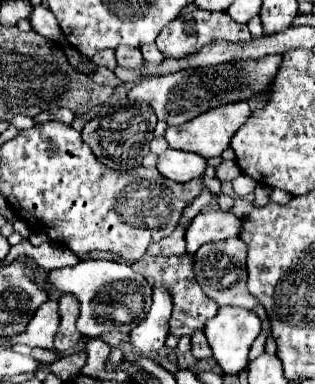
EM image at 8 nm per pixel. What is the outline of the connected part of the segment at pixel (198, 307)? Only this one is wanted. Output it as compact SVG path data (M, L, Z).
M186 254L182 258L170 256L170 258L152 258L152 256L144 256L138 262L132 264L132 268L142 274L150 286L166 286L172 294L172 302L174 302L174 310L172 310L172 318L170 318L170 334L174 336L192 336L194 330L204 328L206 320L210 320L212 316L216 316L218 312L218 304L214 300L210 300L202 288L198 286L194 272L192 272L192 256Z

